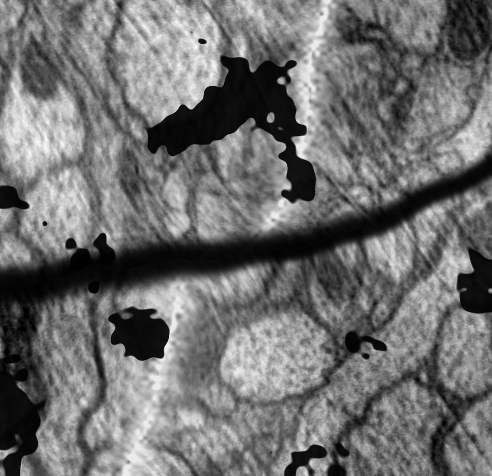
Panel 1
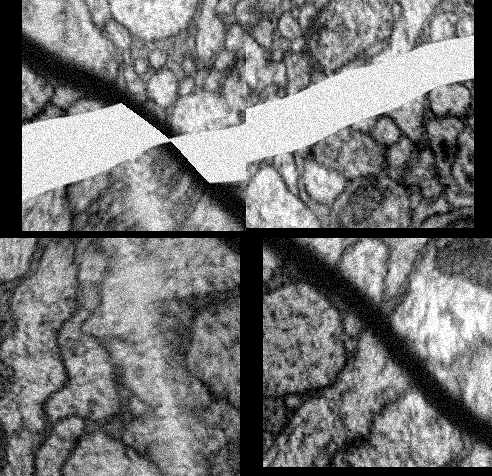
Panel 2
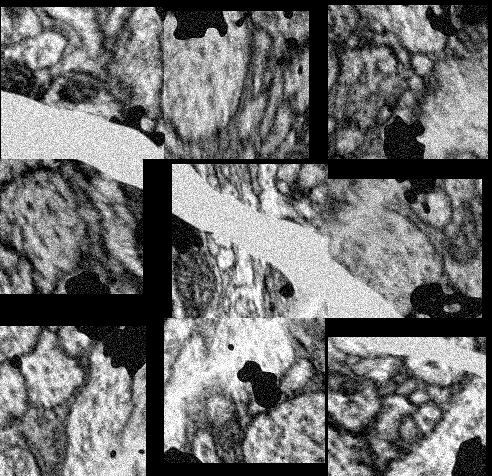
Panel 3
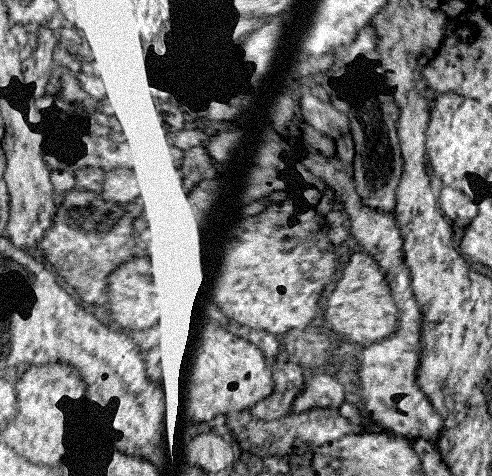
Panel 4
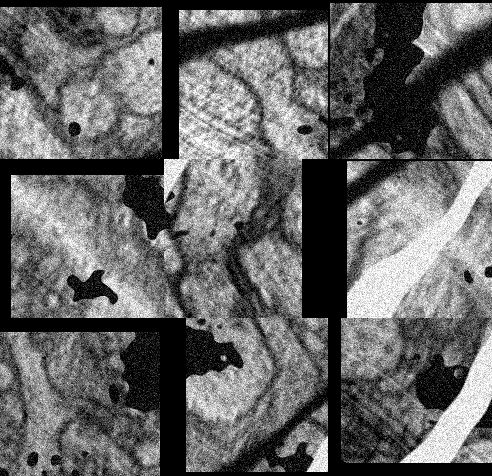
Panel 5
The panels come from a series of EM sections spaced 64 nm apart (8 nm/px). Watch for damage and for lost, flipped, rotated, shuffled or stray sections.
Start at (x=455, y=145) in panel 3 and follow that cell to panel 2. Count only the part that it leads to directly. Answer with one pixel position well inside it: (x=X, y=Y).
(x=387, y=133)

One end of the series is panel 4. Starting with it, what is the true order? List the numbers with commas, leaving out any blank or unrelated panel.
4, 5, 3, 1, 2

